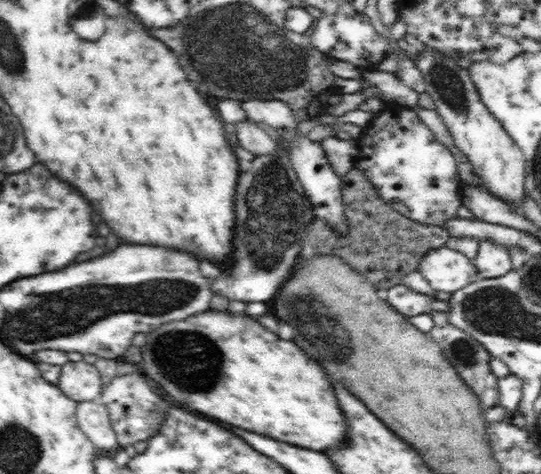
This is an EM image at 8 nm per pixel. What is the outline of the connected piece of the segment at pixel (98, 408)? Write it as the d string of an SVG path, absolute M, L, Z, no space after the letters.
M101 401L77 403L75 418L79 428L99 452L114 455L121 448L108 409Z

